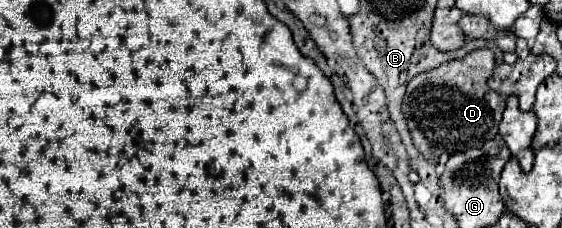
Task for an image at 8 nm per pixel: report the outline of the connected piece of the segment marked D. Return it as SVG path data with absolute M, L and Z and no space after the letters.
M478 49L474 53L468 53L464 59L448 61L432 71L426 71L422 75L416 75L408 85L406 85L406 95L402 101L402 113L406 117L414 147L422 153L424 159L434 161L442 153L458 153L472 147L482 147L486 141L494 139L498 135L498 121L504 113L506 99L500 93L494 93L488 89L486 81L490 73L494 71L494 55L490 49Z

